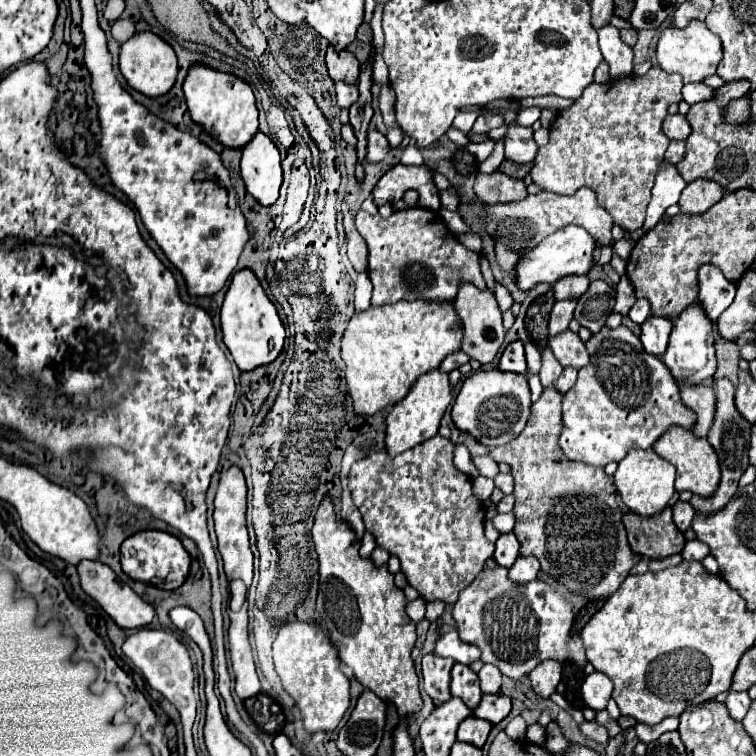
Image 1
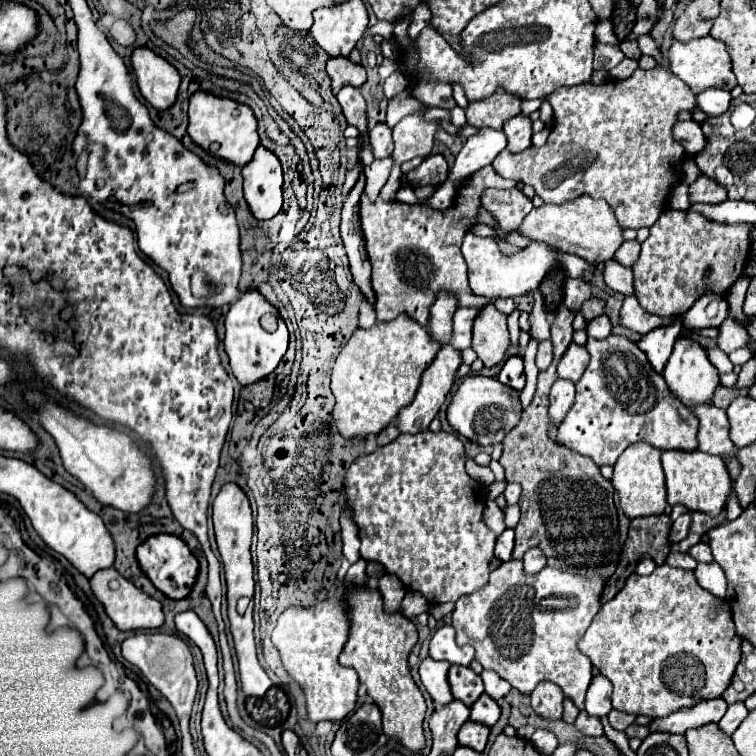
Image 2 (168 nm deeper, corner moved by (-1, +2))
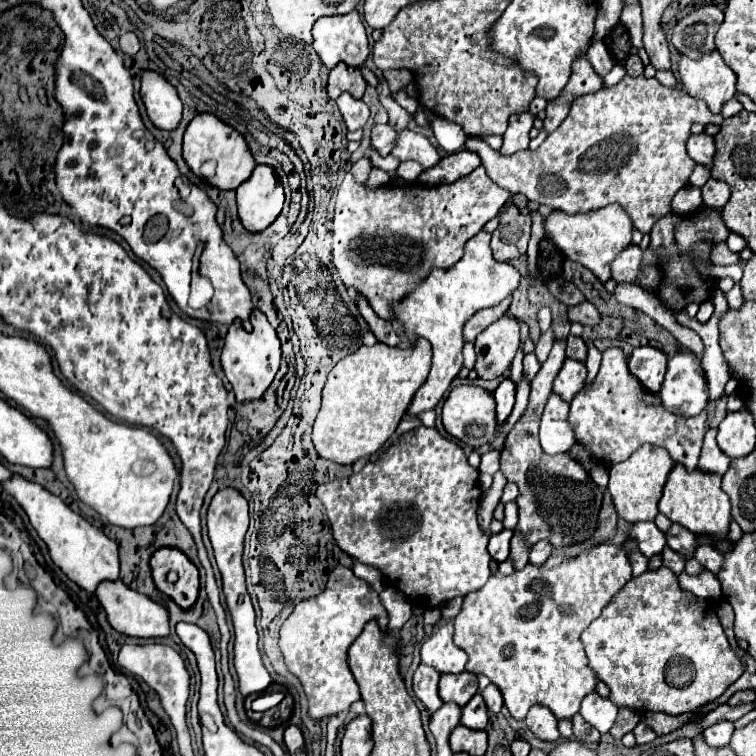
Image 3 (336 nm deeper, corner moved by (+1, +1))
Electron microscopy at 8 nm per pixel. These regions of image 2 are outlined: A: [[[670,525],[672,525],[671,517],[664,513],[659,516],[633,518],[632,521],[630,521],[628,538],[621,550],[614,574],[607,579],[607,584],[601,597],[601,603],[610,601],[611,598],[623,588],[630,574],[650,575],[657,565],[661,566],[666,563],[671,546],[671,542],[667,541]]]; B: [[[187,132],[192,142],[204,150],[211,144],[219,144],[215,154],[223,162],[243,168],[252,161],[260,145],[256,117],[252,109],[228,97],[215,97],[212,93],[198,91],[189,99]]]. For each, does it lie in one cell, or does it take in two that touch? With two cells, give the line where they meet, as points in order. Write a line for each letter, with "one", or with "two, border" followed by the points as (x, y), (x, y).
A: two, border (656, 565), (644, 554), (637, 561), (634, 572)
B: one

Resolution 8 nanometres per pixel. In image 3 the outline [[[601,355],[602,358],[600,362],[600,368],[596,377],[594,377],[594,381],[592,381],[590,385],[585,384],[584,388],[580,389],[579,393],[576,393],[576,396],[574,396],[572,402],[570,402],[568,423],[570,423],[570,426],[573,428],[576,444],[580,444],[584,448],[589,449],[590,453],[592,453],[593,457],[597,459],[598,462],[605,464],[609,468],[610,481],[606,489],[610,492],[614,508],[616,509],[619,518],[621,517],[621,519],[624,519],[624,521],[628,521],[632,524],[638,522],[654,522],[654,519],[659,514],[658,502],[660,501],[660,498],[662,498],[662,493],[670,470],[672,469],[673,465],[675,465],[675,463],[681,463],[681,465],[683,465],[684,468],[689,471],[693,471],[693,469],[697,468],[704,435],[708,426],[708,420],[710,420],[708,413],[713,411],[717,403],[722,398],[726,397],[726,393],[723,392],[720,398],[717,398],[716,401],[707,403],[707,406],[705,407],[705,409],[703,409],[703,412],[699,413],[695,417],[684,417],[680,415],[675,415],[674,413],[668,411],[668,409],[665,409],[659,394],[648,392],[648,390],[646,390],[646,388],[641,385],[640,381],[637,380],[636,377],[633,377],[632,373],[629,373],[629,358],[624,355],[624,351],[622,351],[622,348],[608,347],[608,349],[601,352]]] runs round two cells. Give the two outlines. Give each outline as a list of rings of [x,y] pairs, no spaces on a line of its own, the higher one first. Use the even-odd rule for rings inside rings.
[[[608,347],[608,349],[601,352],[601,355],[600,368],[596,377],[594,377],[594,381],[590,385],[585,384],[584,388],[580,389],[579,393],[576,393],[576,396],[570,402],[568,423],[573,428],[576,444],[589,449],[593,457],[607,467],[628,459],[641,445],[651,444],[664,447],[667,453],[670,454],[670,458],[675,463],[681,463],[686,470],[693,471],[693,469],[696,469],[708,420],[710,420],[708,413],[713,411],[722,398],[726,397],[726,393],[723,392],[716,401],[707,403],[703,412],[695,417],[675,415],[665,409],[659,394],[648,392],[640,381],[633,377],[632,373],[629,373],[629,358],[624,355],[622,348]]]
[[[645,444],[636,449],[628,459],[609,466],[609,483],[606,488],[610,492],[614,508],[619,518],[629,523],[654,522],[659,514],[658,502],[662,498],[667,477],[675,462],[664,447]]]

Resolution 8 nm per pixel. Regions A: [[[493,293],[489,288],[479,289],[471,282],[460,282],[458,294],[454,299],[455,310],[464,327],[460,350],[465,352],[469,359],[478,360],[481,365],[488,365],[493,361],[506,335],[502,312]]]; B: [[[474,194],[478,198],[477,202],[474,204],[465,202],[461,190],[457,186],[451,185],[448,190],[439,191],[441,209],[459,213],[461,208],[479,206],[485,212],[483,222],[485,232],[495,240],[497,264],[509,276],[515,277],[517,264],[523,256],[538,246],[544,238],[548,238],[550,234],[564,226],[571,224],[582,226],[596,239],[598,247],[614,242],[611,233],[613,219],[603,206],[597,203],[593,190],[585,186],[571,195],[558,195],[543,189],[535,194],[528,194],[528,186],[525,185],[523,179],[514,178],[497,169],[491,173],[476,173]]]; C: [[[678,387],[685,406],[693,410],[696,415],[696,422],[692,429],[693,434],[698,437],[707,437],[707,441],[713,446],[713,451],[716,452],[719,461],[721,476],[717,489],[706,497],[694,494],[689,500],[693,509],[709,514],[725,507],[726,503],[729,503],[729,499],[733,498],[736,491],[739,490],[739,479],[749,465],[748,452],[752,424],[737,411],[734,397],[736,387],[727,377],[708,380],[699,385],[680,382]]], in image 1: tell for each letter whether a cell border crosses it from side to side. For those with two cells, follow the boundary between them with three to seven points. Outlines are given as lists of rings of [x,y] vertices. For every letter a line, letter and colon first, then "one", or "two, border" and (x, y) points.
A: one
B: two, border (528, 195), (511, 201), (478, 201)
C: two, border (713, 380), (711, 386), (715, 406), (713, 409), (713, 419), (706, 433), (707, 436)

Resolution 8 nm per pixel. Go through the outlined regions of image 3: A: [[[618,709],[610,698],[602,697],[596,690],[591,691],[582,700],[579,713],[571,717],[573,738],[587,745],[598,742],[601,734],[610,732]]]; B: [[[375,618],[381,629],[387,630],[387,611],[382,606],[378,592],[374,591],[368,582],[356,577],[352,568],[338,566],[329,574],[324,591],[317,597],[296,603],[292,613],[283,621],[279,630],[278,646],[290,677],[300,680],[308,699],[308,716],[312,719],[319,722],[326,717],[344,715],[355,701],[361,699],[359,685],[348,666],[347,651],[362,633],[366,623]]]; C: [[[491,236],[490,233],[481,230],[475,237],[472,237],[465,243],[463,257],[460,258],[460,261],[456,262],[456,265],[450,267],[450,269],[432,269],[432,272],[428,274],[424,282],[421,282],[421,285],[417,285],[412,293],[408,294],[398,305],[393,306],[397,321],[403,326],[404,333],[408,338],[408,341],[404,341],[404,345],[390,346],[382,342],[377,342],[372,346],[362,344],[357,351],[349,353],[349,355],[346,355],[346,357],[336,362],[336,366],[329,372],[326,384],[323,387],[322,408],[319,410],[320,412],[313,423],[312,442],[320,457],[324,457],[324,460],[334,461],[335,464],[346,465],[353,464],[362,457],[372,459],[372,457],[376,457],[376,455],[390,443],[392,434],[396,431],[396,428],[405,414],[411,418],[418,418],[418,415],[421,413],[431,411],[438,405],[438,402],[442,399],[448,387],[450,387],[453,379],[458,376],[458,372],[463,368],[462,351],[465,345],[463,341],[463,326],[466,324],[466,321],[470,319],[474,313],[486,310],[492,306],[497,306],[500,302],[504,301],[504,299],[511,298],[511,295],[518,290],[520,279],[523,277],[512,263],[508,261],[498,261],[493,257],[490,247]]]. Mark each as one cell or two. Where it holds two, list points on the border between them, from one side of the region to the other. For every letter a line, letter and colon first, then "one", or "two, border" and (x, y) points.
A: two, border (579, 711), (579, 714), (600, 734)
B: one
C: two, border (408, 340), (421, 336), (428, 342), (430, 368), (425, 380), (411, 398), (407, 413)

